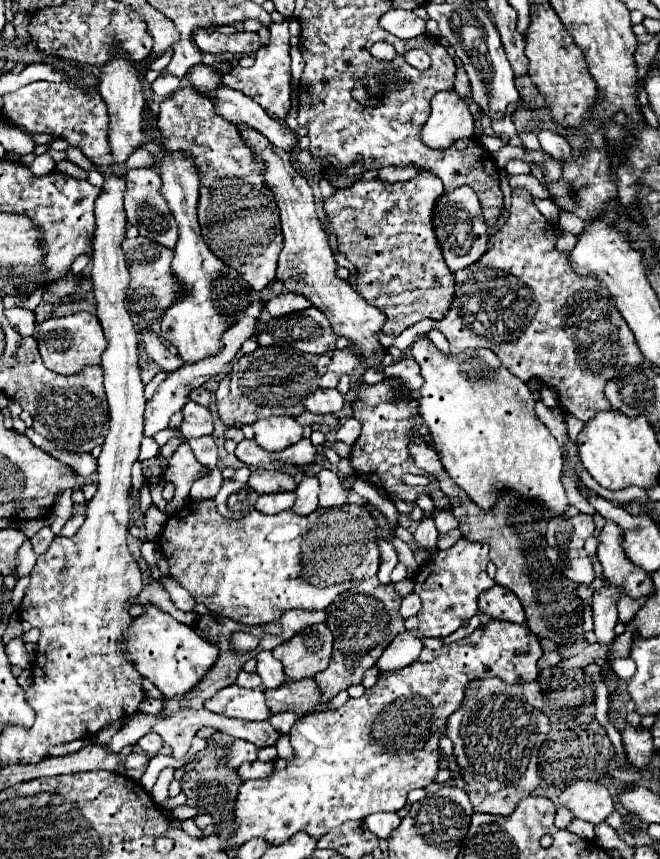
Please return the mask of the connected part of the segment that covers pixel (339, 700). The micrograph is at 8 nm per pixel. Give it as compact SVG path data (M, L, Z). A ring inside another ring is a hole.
M343 690L343 691L339 692L329 702L327 702L325 704L324 703L319 704L319 706L317 706L317 708L313 709L312 713L326 711L326 710L336 710L337 708L340 708L341 706L343 706L343 704L345 704L345 702L347 702L347 700L349 698L350 698L350 696L348 695L347 690Z

